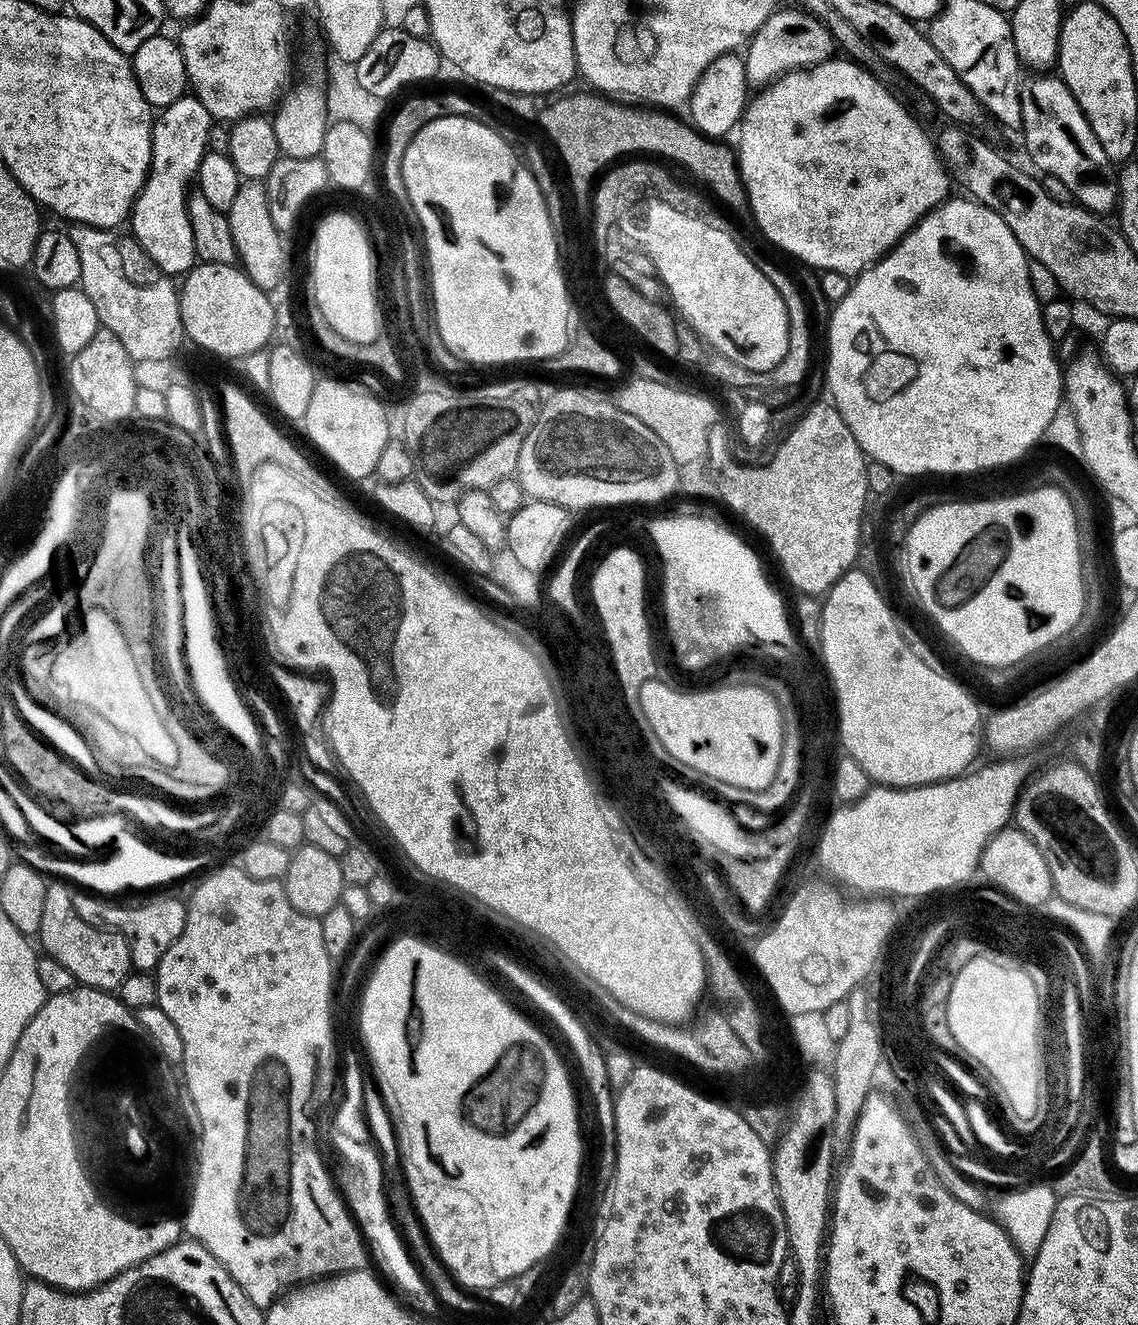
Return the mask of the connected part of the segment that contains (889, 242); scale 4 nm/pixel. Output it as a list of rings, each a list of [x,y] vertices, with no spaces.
[[[833,58],[823,60],[820,64],[810,64],[807,68],[798,68],[770,84],[764,85],[749,99],[744,110],[744,117],[738,125],[740,132],[740,148],[738,147],[738,163],[740,177],[744,179],[744,189],[748,191],[748,205],[752,207],[751,219],[756,220],[764,236],[772,244],[777,244],[784,252],[797,256],[804,264],[812,268],[820,268],[821,273],[837,272],[849,278],[871,268],[877,260],[886,255],[929,211],[949,199],[948,184],[950,177],[944,161],[931,135],[924,133],[924,128],[915,120],[917,117],[904,109],[904,104],[879,80],[871,76],[860,64],[852,60]]]

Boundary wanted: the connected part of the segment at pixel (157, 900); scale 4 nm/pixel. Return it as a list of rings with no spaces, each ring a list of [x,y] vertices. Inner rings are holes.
[[[88,890],[72,893],[72,905],[74,910],[78,910],[78,918],[124,937],[133,969],[151,973],[158,966],[162,954],[166,954],[166,950],[170,950],[170,946],[174,946],[182,934],[188,913],[185,901],[176,896],[152,896],[149,900],[132,900],[129,904],[119,904],[116,900],[119,899],[105,898]]]

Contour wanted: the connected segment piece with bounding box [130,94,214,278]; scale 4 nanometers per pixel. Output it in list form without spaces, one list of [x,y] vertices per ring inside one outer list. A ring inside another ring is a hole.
[[[186,94],[178,98],[178,102],[166,106],[152,126],[152,161],[146,182],[132,207],[130,232],[142,250],[146,250],[153,262],[172,278],[191,272],[197,263],[194,230],[190,230],[186,202],[189,185],[195,181],[198,166],[208,151],[208,135],[213,123],[214,117],[199,98]]]

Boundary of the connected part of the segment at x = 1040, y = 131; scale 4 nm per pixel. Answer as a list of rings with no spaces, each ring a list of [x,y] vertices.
[[[1059,75],[1029,76],[1032,77],[1020,85],[1022,126],[1019,131],[1024,135],[1024,148],[1032,159],[1031,167],[1037,173],[1061,180],[1081,208],[1097,214],[1111,213],[1117,205],[1114,165],[1106,150],[1102,150],[1102,142],[1098,142],[1098,134],[1094,134],[1082,106],[1078,106],[1074,94],[1070,94]]]

